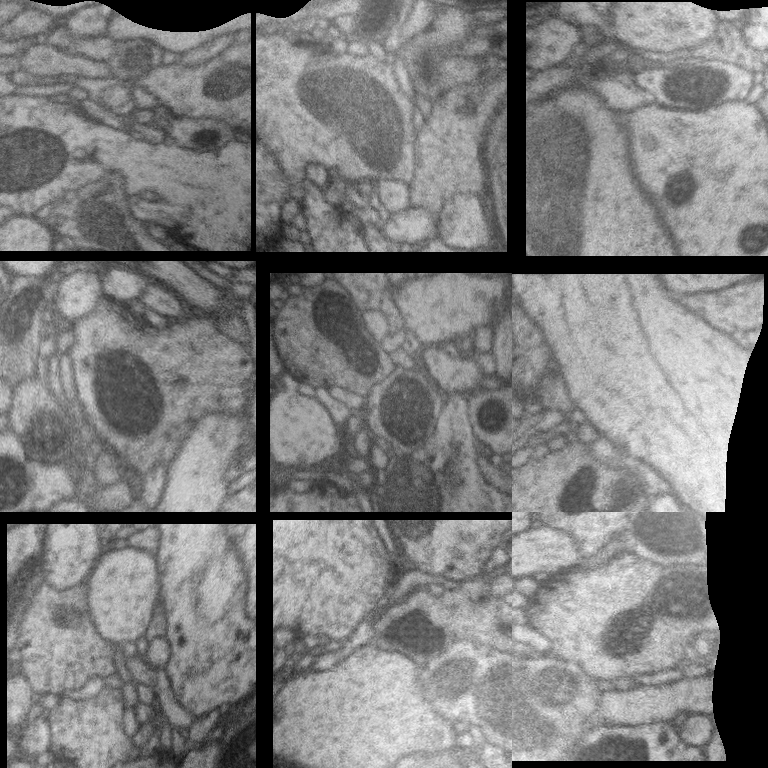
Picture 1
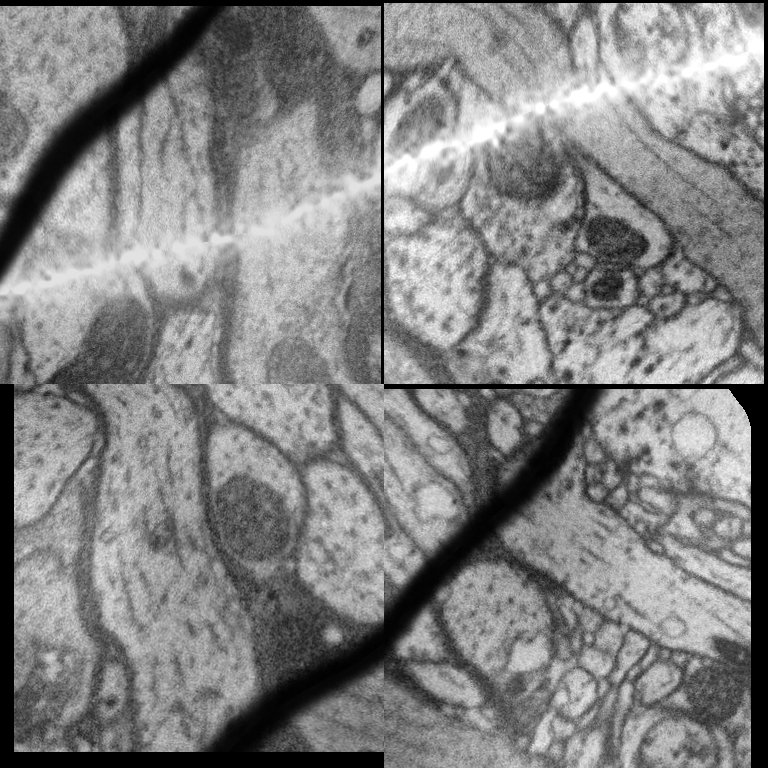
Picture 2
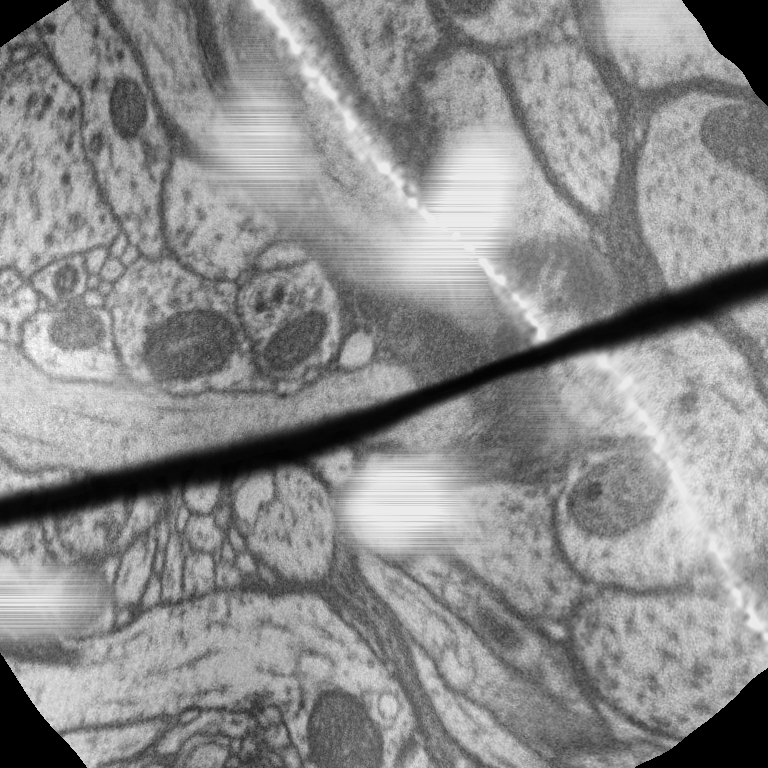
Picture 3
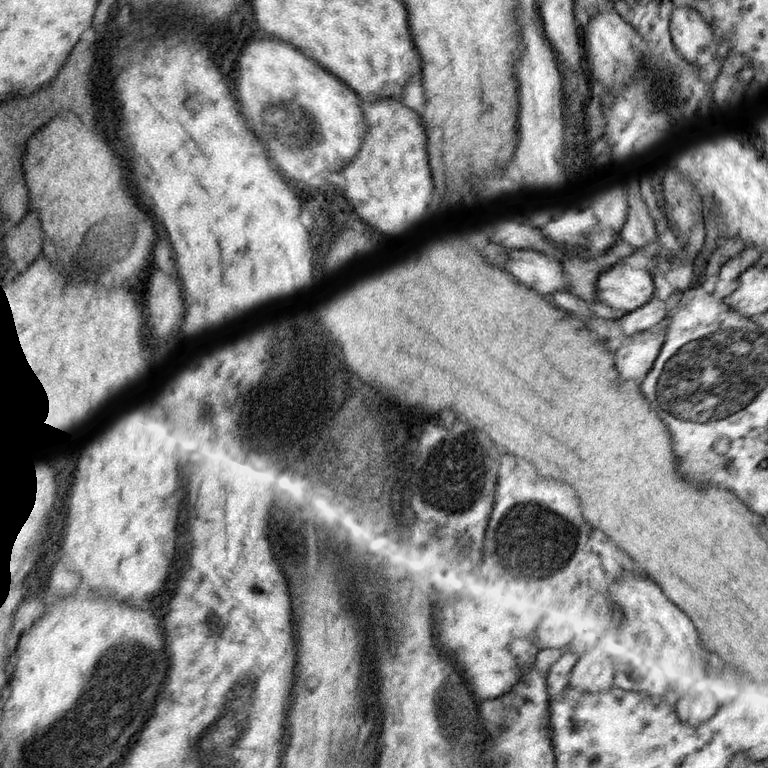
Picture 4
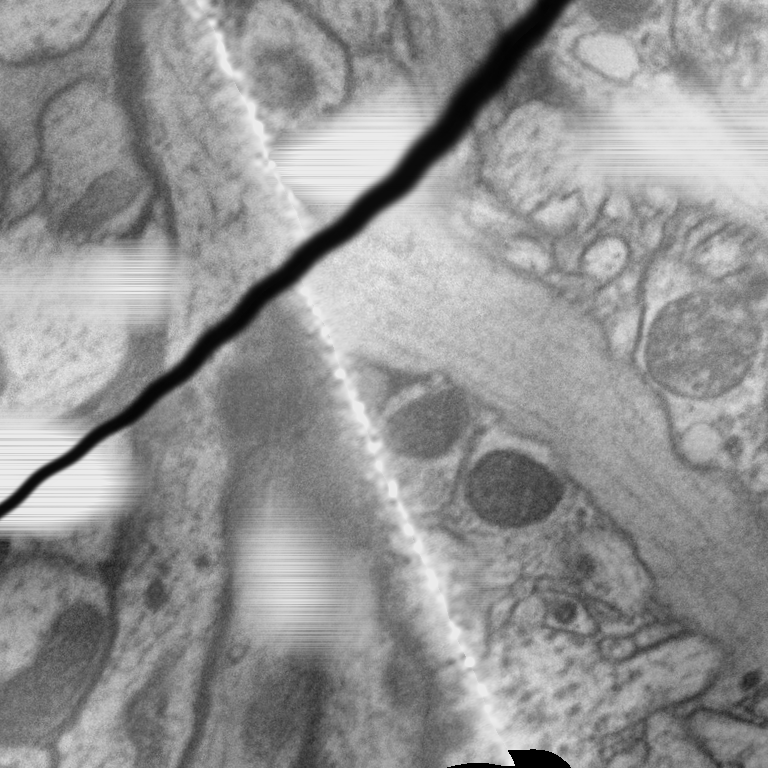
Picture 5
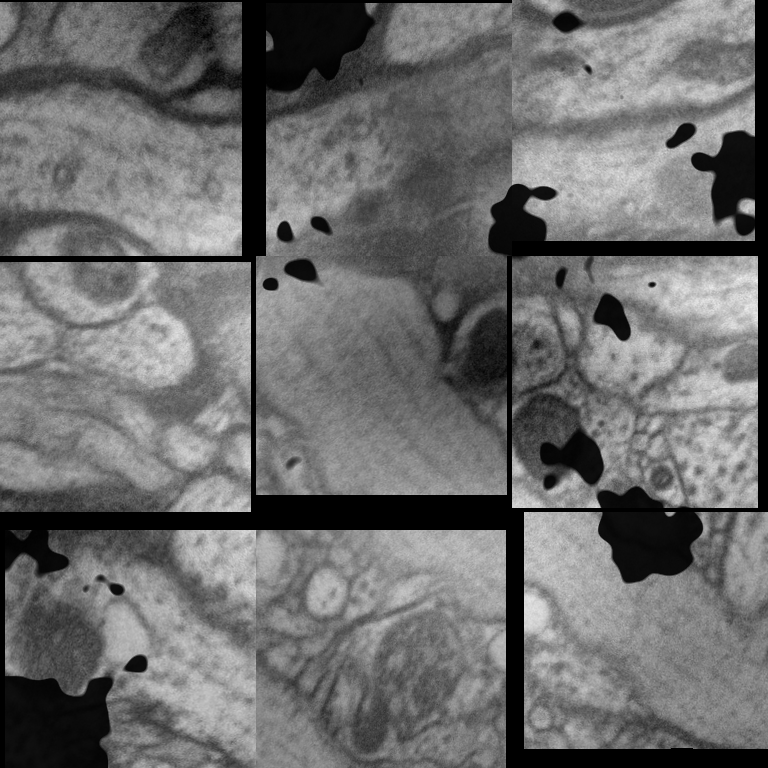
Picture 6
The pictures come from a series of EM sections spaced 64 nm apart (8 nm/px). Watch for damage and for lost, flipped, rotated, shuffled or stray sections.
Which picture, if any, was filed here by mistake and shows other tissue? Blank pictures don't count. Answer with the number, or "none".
1

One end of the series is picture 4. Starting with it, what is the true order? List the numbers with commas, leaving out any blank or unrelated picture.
4, 5, 6, 3, 2

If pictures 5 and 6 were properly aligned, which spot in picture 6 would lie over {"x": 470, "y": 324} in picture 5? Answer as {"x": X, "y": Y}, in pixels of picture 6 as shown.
{"x": 378, "y": 414}

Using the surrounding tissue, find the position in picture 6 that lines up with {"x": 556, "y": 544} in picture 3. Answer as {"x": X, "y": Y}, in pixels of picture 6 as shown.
{"x": 106, "y": 322}

